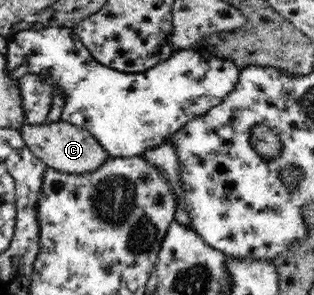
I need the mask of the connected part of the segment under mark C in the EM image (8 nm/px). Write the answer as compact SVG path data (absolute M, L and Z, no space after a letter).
M61 119L39 125L27 123L19 129L19 132L29 150L36 154L41 161L44 161L47 167L61 173L85 175L86 173L95 172L97 168L101 168L101 165L104 165L105 161L108 161L109 157L111 157L88 130Z

